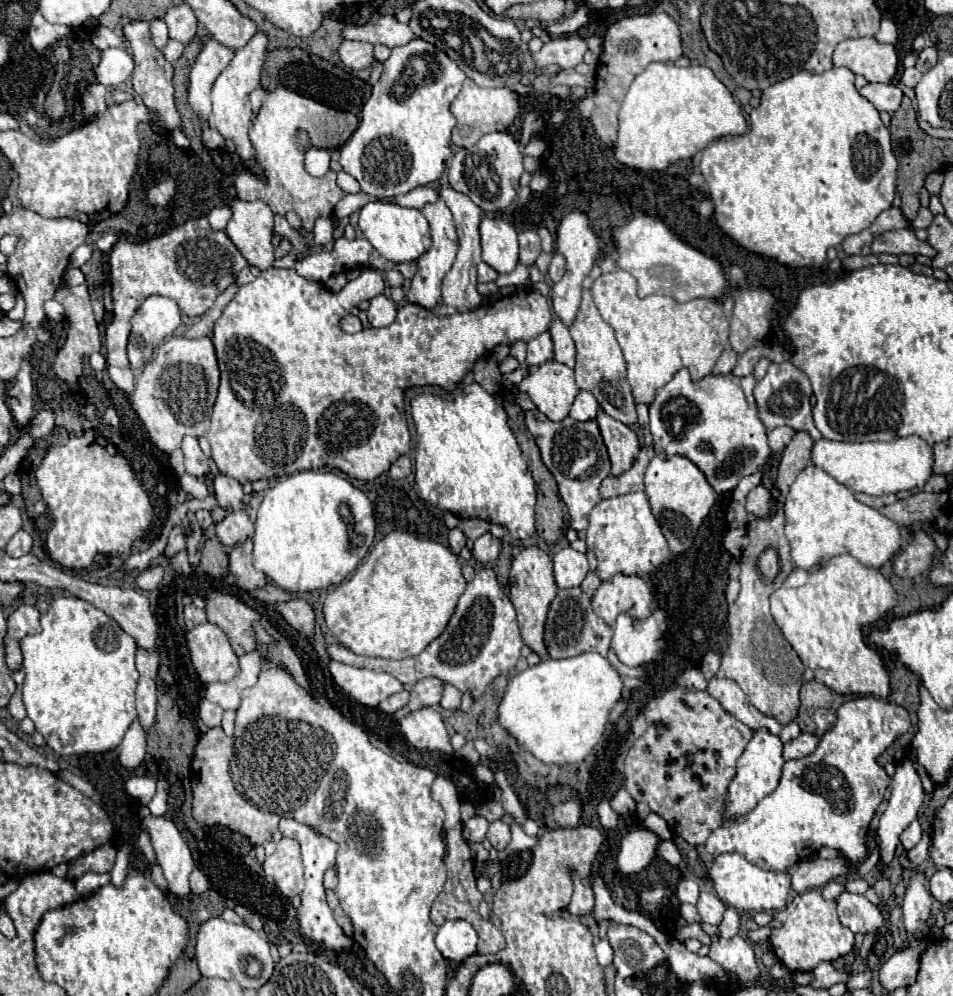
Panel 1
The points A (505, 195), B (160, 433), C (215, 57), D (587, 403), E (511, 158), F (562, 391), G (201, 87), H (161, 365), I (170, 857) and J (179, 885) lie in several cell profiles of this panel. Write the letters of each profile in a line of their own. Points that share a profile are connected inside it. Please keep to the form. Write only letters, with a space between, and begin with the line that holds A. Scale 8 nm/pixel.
A E
B H
C G
D
F
I J

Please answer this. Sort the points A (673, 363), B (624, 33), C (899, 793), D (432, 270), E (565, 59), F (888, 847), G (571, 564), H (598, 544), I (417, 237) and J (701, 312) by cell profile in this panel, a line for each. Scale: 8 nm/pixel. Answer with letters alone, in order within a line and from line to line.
A J
B
C F
D
E
G
H
I

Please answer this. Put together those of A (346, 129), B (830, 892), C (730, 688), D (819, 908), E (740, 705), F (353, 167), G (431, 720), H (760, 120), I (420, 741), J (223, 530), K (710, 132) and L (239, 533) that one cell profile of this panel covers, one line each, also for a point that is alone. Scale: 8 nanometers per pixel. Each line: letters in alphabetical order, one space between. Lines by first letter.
A
B
C E
D
F
G I
H
J L
K

